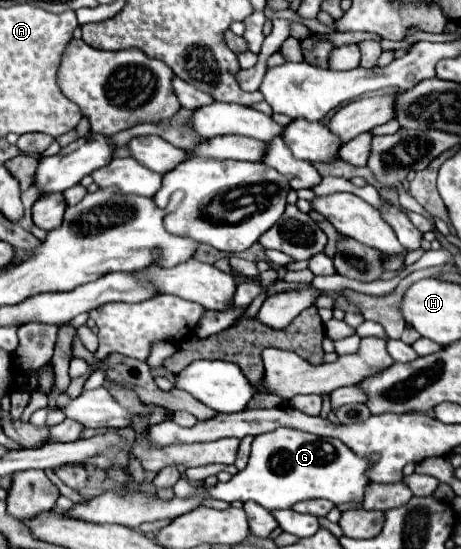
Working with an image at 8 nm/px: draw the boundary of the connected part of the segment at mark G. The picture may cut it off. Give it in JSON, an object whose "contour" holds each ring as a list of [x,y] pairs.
{"contour":[[[280,427],[272,433],[264,433],[264,435],[254,437],[252,455],[250,455],[250,461],[248,461],[244,471],[234,475],[228,483],[218,483],[218,485],[206,487],[206,489],[208,489],[210,497],[214,497],[214,499],[222,499],[226,503],[254,501],[268,511],[288,509],[294,503],[308,501],[308,499],[328,499],[334,505],[338,505],[338,503],[362,503],[364,489],[370,483],[368,475],[366,475],[368,465],[372,465],[370,457],[356,457],[356,453],[352,453],[352,449],[348,449],[340,439],[316,437],[312,433]]]}

